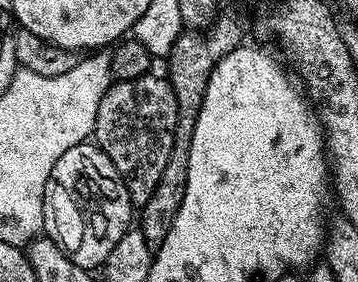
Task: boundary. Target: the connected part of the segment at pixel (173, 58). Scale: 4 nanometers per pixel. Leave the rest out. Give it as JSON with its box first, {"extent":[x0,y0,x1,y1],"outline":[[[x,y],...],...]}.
{"extent":[140,16,243,248],"outline":[[[218,16],[213,25],[205,32],[183,32],[176,40],[168,57],[170,73],[168,79],[178,105],[178,119],[175,128],[175,144],[172,154],[161,173],[160,182],[156,185],[151,199],[141,206],[142,222],[140,229],[150,241],[151,247],[157,248],[168,236],[168,228],[172,228],[172,220],[176,220],[176,212],[180,210],[180,200],[184,200],[184,184],[188,184],[188,152],[192,148],[192,132],[196,128],[196,116],[200,116],[200,104],[204,100],[206,85],[216,64],[228,52],[232,52],[243,41],[242,22],[238,18]]]}

